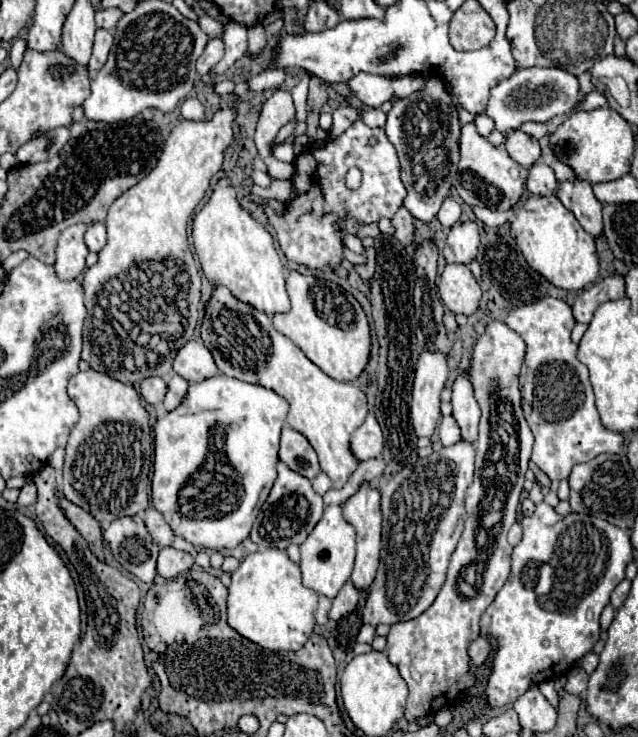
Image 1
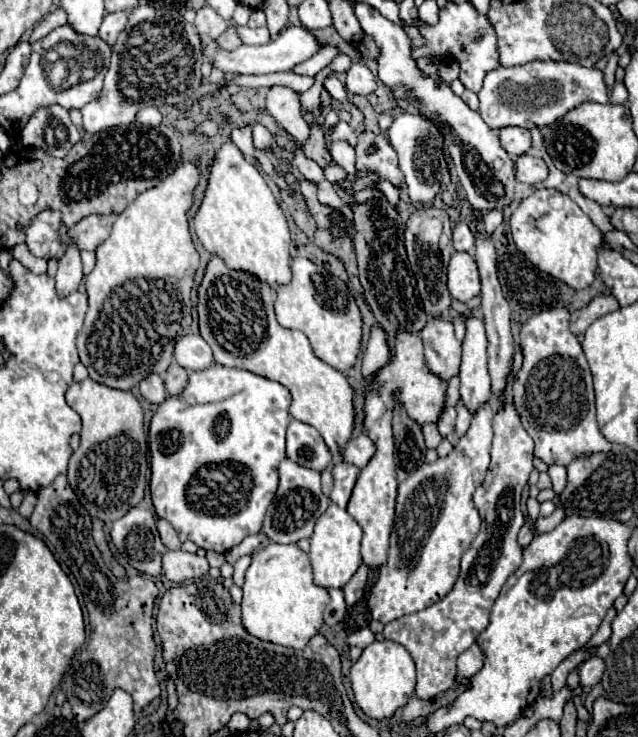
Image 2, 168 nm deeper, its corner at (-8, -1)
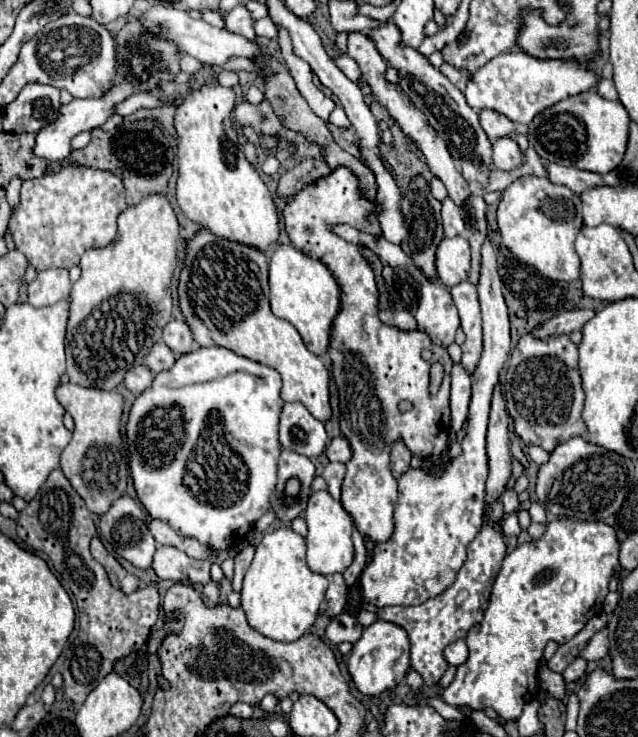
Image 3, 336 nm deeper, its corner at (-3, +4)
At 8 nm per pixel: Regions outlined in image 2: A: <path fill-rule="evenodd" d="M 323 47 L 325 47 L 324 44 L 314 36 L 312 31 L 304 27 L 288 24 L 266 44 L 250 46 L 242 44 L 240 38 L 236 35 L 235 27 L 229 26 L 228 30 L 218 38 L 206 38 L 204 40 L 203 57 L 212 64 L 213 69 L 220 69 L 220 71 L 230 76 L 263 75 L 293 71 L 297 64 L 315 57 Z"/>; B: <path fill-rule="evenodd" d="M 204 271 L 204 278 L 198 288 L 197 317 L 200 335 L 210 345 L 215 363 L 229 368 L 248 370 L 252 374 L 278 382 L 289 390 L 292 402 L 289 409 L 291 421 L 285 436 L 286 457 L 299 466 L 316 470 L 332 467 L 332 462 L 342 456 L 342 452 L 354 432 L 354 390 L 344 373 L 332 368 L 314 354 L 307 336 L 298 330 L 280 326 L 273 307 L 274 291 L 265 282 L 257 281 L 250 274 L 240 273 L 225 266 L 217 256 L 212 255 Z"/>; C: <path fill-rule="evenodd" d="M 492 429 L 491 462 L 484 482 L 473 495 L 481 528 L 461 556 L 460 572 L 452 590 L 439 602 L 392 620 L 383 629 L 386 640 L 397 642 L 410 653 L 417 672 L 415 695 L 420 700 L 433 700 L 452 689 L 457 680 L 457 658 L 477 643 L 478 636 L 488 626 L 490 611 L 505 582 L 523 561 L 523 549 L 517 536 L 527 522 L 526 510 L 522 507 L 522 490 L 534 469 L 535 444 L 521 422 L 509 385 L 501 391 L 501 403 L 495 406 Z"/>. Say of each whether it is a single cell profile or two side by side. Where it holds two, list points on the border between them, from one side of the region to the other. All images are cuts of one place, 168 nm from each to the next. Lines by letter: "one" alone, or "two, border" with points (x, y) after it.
A: two, border (215, 39), (216, 46), (222, 49), (230, 50), (238, 47), (241, 43)
B: two, border (292, 418), (311, 425), (319, 434), (334, 459)
C: one

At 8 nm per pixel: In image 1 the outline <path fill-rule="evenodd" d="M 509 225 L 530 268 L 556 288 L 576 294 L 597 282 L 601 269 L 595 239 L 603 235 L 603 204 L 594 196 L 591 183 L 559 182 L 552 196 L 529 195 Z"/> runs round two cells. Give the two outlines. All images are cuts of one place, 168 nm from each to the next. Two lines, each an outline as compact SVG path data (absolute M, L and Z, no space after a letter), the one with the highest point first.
M583 181L559 182L555 195L579 221L582 228L598 239L603 235L603 204L594 196L592 184Z
M529 195L527 201L519 205L509 225L510 235L530 268L556 288L576 294L597 282L601 269L596 240L582 228L574 213L562 204L557 195Z

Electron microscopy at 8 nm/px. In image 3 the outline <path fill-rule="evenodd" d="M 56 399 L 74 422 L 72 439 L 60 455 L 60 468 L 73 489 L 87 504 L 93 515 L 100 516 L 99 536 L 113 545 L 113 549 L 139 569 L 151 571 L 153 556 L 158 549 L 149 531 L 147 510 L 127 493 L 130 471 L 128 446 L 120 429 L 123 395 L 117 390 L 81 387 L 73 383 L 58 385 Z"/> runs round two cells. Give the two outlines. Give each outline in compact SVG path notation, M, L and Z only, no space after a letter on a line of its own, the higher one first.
M73 383L58 385L56 389L56 399L63 406L66 413L71 414L74 422L72 439L63 449L60 455L60 468L65 478L69 480L73 489L78 493L87 504L87 509L93 515L104 515L116 498L126 494L130 471L128 461L128 446L125 437L120 429L123 413L123 395L117 390L101 390L91 387L81 387Z
M126 493L116 498L116 501L112 502L108 511L104 515L100 515L97 528L99 536L107 539L121 557L124 557L124 559L139 569L151 571L153 556L155 556L159 545L156 544L153 534L149 531L148 522L147 510L136 500L135 496Z

